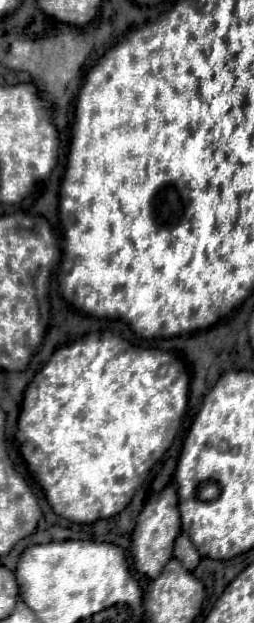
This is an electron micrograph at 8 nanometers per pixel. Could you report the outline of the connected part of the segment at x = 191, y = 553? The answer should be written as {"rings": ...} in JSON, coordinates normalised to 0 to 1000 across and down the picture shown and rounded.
{"rings":[[[709,859],[693,865],[693,875],[685,875],[685,894],[740,913],[740,917],[764,917],[780,900],[787,900],[787,888],[780,881],[748,872],[748,862],[740,859]]]}

